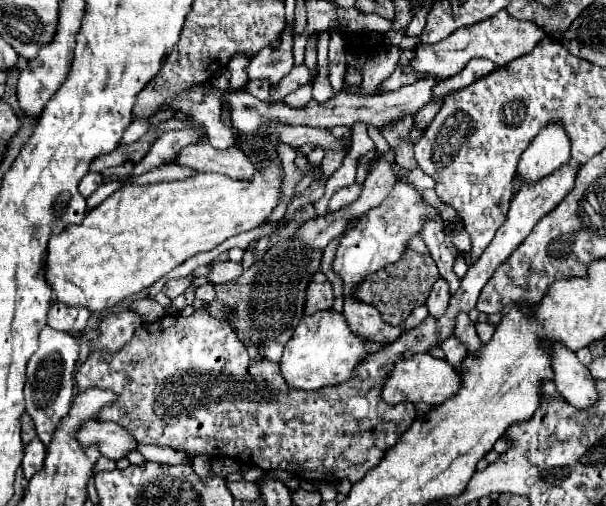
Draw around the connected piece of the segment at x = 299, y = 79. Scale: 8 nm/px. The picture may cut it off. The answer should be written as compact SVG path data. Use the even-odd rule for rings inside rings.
M299 65L299 67L295 67L295 69L279 83L277 89L271 89L269 101L283 101L287 93L299 89L301 85L307 85L307 83L313 85L313 83L317 81L317 77L319 77L319 69L309 71L307 65Z

